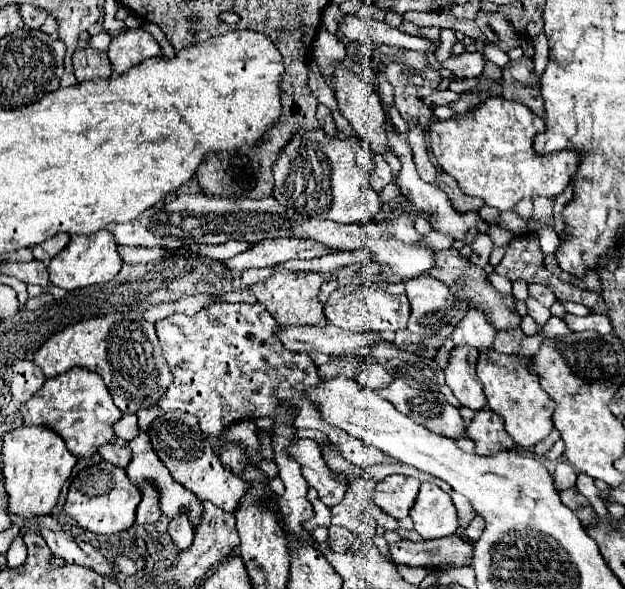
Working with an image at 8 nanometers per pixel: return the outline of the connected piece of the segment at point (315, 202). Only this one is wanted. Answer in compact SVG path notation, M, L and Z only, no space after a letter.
M322 128L298 130L290 142L282 148L274 170L274 198L310 218L326 218L340 224L362 222L380 212L380 198L370 186L374 174L374 154L370 146L356 136L346 136L336 130L336 136L328 136Z

